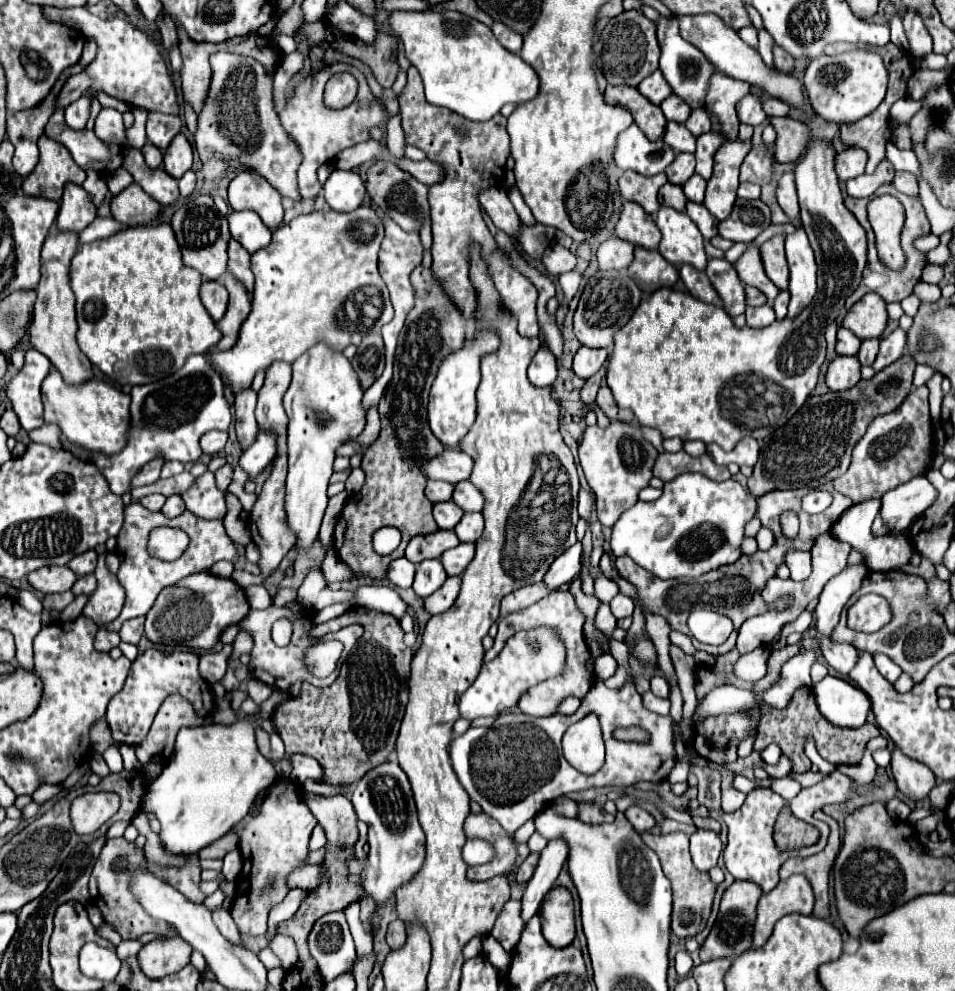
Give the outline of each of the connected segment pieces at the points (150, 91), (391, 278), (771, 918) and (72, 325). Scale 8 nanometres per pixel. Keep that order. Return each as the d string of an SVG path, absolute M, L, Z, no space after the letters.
M46 6L44 14L52 22L72 26L82 32L85 37L92 36L96 40L98 54L96 54L94 62L86 68L86 72L94 78L94 86L88 90L90 94L98 94L102 90L130 106L138 106L148 112L158 110L164 114L174 114L174 116L180 114L176 88L172 84L172 78L170 78L166 60L160 52L160 44L158 44L156 36L150 38L150 34L130 26L130 22L122 20L122 18L102 20L102 18L90 14L86 8L60 10L60 8Z
M374 206L374 210L376 210L376 214L384 220L382 224L384 224L384 228L386 228L386 236L384 236L382 246L380 246L380 264L378 264L378 266L380 266L380 274L382 274L382 278L384 278L388 290L390 290L390 300L392 300L392 304L394 304L396 314L394 314L394 320L392 320L392 322L388 322L388 324L382 326L382 338L384 338L385 346L385 368L382 376L364 392L364 408L366 408L366 410L368 410L370 406L374 406L374 404L380 402L382 392L384 392L384 388L386 388L386 382L390 382L392 379L396 338L398 338L398 334L400 334L400 330L402 330L402 326L404 326L404 320L406 320L408 312L410 312L412 306L414 306L414 286L412 286L412 282L410 282L410 274L412 274L412 270L422 262L422 242L420 242L418 232L406 232L406 230L402 230L396 222L392 222L392 218L388 218L382 208Z
M794 874L786 880L780 880L772 892L762 894L758 902L758 916L754 924L754 944L764 946L772 936L774 924L790 914L790 912L806 912L812 914L814 908L814 892L806 876Z
M50 232L44 248L42 248L42 278L36 288L38 298L34 304L34 318L28 328L30 344L40 350L52 366L62 374L66 384L82 384L94 378L94 370L90 360L78 350L76 344L76 312L74 312L74 292L70 288L70 260L78 248L78 234L76 232Z

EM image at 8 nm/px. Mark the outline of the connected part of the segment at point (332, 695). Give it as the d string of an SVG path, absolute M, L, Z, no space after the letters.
M350 608L338 618L332 618L324 624L312 628L314 638L322 638L328 632L336 632L348 624L362 624L364 634L356 642L354 652L342 664L340 676L328 688L314 688L310 684L302 684L302 694L298 698L290 698L274 712L274 726L280 738L284 740L287 755L302 753L314 756L322 768L328 784L356 784L368 770L388 760L388 754L396 746L396 736L400 730L400 722L404 716L404 708L408 702L408 676L410 676L410 662L414 650L404 646L404 630L396 618L390 614L380 614L366 608Z

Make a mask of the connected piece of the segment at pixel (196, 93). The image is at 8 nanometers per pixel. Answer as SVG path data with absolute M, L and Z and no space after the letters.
M178 26L178 44L182 52L182 94L184 100L188 100L196 112L200 112L202 102L206 98L208 86L210 86L210 54L222 48L228 48L226 44L202 44L194 42L182 26Z

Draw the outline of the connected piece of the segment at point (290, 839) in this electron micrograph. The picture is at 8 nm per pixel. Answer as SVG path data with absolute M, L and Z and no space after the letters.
M282 778L268 788L262 806L252 810L244 820L234 826L234 832L240 836L240 852L242 852L242 872L236 880L236 896L232 900L230 914L242 936L264 936L268 912L280 904L290 892L286 878L296 868L306 866L308 858L308 842L318 820L310 812L304 802L300 784L292 782L286 790L280 786Z

